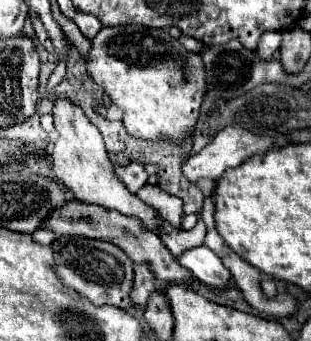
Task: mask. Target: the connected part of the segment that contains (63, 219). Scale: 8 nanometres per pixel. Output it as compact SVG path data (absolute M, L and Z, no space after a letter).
M63 189L63 191L67 195L65 207L51 211L51 215L41 225L43 229L51 229L55 235L81 235L81 237L89 237L89 239L101 239L107 243L115 243L121 251L127 253L127 257L135 265L145 263L161 283L183 283L191 289L197 289L203 285L201 281L197 281L191 275L191 271L183 271L183 267L179 267L179 263L175 263L169 249L163 245L163 241L159 241L159 235L155 231L145 229L139 219L123 215L123 213L113 211L113 209L105 209L99 205L89 205L89 203L77 201L69 189Z

